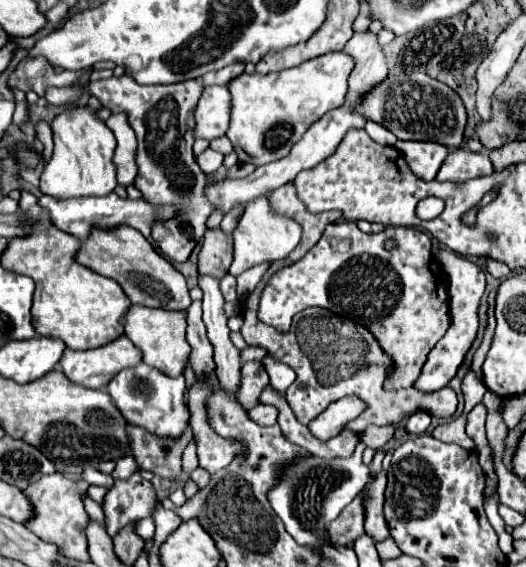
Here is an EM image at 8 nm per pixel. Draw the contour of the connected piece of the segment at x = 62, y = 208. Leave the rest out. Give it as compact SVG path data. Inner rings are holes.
M114 192L108 194L108 196L102 196L102 198L72 198L72 200L56 200L56 198L50 198L50 196L40 196L38 198L38 206L48 210L50 214L50 222L52 226L56 226L58 230L66 232L66 234L72 234L72 236L78 236L78 238L88 238L88 234L92 232L92 228L102 228L102 230L112 230L112 228L118 228L122 224L126 226L132 226L136 228L144 238L150 238L150 230L152 230L152 224L158 218L166 220L174 214L172 208L164 208L162 212L156 212L150 204L146 204L144 200L122 200L118 198Z

